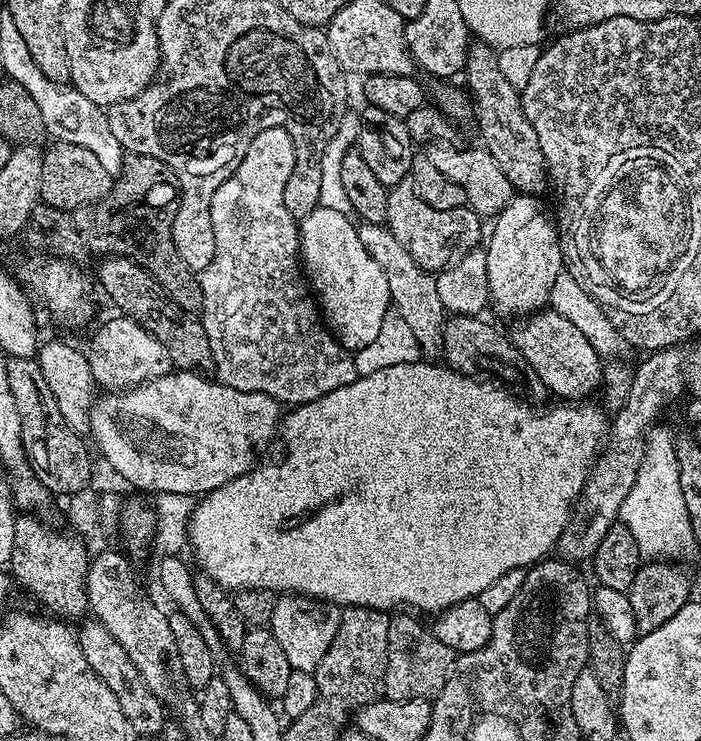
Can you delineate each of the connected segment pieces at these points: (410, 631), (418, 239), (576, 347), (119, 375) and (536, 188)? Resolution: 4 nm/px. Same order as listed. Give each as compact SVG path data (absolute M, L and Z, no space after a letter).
M415 615L396 616L390 619L388 635L388 665L384 675L383 695L389 700L432 700L440 691L452 673L457 653L438 642L435 631L428 628Z
M411 179L398 182L388 190L388 218L386 227L392 231L394 238L410 250L410 258L418 262L428 272L439 274L458 258L473 251L480 240L481 217L471 208L465 206L458 210L434 210L416 193Z
M541 310L525 315L513 332L510 339L516 349L534 366L538 378L548 388L553 397L564 402L580 402L600 384L604 376L602 357L590 346L585 336L562 314L551 310Z
M116 314L113 317L113 320L106 321L93 334L92 341L89 342L88 348L86 347L90 372L94 374L96 383L101 389L123 392L126 388L136 388L139 384L145 384L147 380L162 378L167 372L173 371L170 354L166 354L166 346L162 346L162 342L158 342L158 338L154 338L154 334L150 334L150 330L146 330L129 316Z
M469 43L468 63L464 65L462 76L463 79L468 79L466 88L472 97L474 124L480 127L480 136L484 139L481 140L483 147L488 149L494 162L498 162L502 174L510 178L512 187L517 193L537 198L543 197L544 187L550 184L550 176L546 171L542 146L538 146L538 133L534 131L534 126L530 126L530 118L526 118L526 110L520 101L521 89L512 86L509 79L502 74L501 67L498 66L497 49L491 48L489 44Z

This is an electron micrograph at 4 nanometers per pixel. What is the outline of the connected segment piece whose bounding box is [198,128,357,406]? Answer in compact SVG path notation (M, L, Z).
M271 128L253 135L250 146L246 150L246 158L242 158L242 162L236 164L234 174L230 174L230 178L226 178L226 182L222 182L222 186L218 186L218 190L214 190L213 206L210 211L211 221L214 226L214 246L216 249L210 266L206 266L198 276L202 298L204 299L202 305L204 329L210 338L210 350L214 354L214 362L216 363L215 379L234 390L266 394L270 398L274 398L281 406L295 406L306 402L314 402L326 394L330 394L330 390L338 390L338 386L350 386L350 382L354 382L357 378L353 353L337 342L327 323L322 319L322 313L302 271L298 220L297 217L290 214L290 210L286 210L286 202L284 201L284 187L286 182L290 182L290 174L295 165L296 151L294 150L294 142L285 128Z

